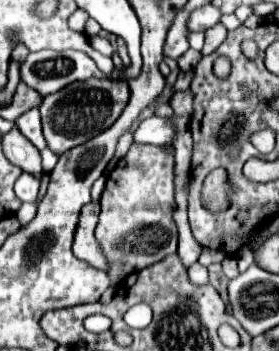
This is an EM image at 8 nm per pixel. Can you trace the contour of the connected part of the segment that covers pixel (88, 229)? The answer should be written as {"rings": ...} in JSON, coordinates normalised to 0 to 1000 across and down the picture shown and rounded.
{"rings":[[[344,575],[308,581],[308,593],[294,593],[294,615],[287,615],[280,661],[265,672],[258,712],[287,741],[308,741],[323,758],[387,775],[394,769],[394,741],[380,735],[366,701],[351,695],[351,684],[337,672],[351,610],[358,610],[358,581],[344,581]]]}

